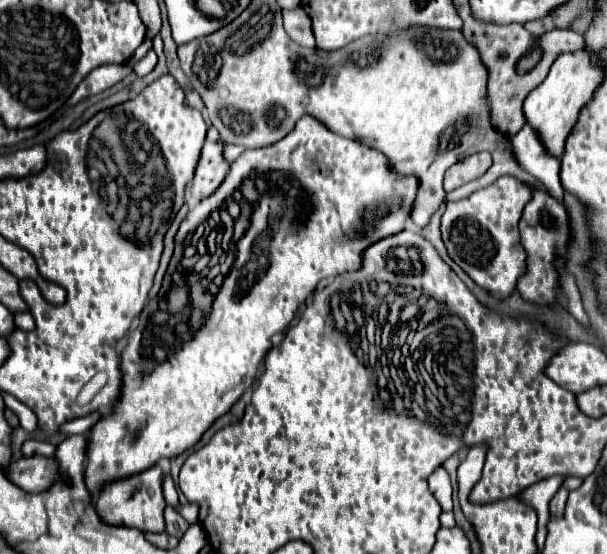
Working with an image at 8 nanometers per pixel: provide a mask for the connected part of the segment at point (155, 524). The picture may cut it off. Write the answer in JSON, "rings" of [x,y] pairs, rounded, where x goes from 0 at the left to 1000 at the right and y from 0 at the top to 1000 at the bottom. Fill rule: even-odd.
{"rings":[[[262,839],[245,843],[232,854],[222,854],[206,865],[180,868],[170,883],[160,890],[160,908],[163,908],[163,930],[176,937],[176,944],[206,944],[209,951],[226,951],[232,958],[267,960],[272,957],[269,940],[269,919],[273,904],[269,901],[269,850]]]}

